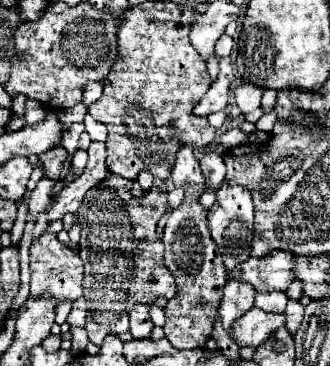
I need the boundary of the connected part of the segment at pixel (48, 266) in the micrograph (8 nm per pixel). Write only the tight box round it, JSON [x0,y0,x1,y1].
[30,234,82,302]

